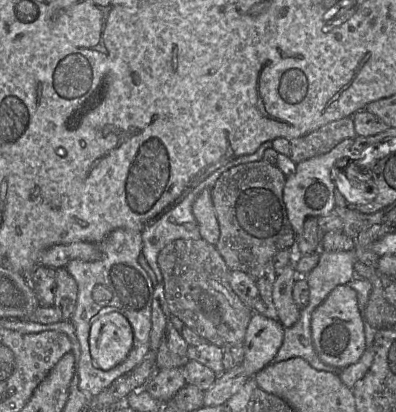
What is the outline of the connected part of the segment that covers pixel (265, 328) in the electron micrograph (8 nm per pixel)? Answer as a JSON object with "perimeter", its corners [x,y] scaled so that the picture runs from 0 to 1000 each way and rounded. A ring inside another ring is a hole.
{"perimeter":[[[639,757],[616,820],[616,869],[611,881],[639,915],[679,886],[715,830],[717,794],[705,777],[682,774]]]}

